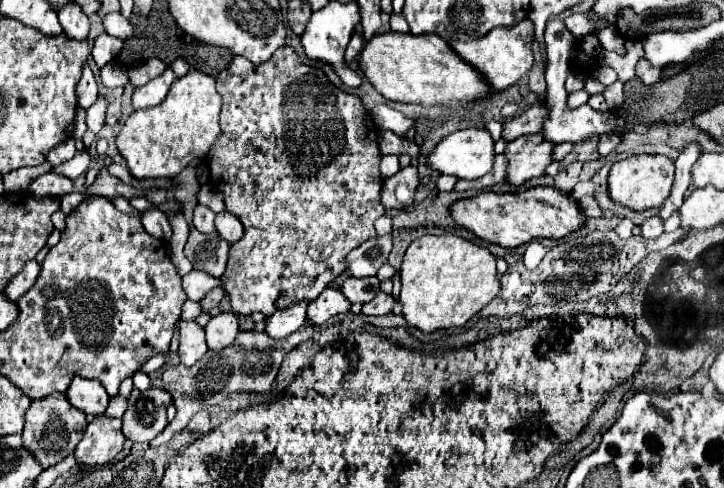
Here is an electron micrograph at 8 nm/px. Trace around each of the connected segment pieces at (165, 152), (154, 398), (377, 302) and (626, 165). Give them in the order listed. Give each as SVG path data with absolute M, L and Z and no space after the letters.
M189 71L185 77L175 79L171 85L165 101L155 107L155 109L143 109L143 111L133 111L131 117L125 121L121 133L117 135L117 147L121 155L127 161L129 173L135 179L159 179L159 177L175 177L179 175L193 159L205 157L211 149L211 145L219 139L219 109L221 109L221 95L215 89L215 79L199 73L199 71Z
M133 389L123 413L123 433L139 443L155 439L167 425L167 407L171 401L171 393L165 389Z
M379 293L375 299L371 299L369 303L363 305L363 313L365 315L387 315L391 313L395 305L395 297L387 295L387 293Z
M633 155L633 157L623 159L611 167L609 177L607 177L609 197L619 205L629 207L631 211L645 211L651 207L661 207L671 191L673 173L675 173L675 167L673 167L673 161L669 157Z

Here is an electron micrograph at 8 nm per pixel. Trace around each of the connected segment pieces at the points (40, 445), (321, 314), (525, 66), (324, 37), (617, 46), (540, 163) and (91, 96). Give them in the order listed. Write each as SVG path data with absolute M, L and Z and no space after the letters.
M51 393L45 399L33 401L25 413L25 427L23 427L23 447L29 449L29 453L43 465L43 469L49 469L63 461L67 455L73 453L77 441L83 437L87 427L87 417L83 411L75 409L65 393Z
M327 287L319 295L319 299L309 303L307 317L313 325L323 325L331 317L335 317L339 313L349 313L349 311L351 311L351 301L347 301L347 297L343 297L343 293L339 289Z
M523 19L521 23L513 27L495 27L485 37L475 41L451 41L453 49L463 57L467 63L471 63L475 69L479 69L491 87L497 91L503 91L515 83L519 83L523 77L529 75L533 69L533 45L535 45L535 25L531 19Z
M329 1L323 9L315 11L305 27L305 33L301 35L301 43L303 43L303 49L307 53L307 57L311 59L319 59L319 61L325 61L329 65L335 67L337 75L343 79L345 85L349 87L359 87L361 85L361 79L355 75L355 71L351 71L343 59L343 53L345 53L345 47L351 39L351 35L355 33L355 27L361 23L361 9L359 9L359 3L357 1L349 1L349 3L341 3L341 1Z
M607 27L607 29L597 29L595 37L599 39L601 47L607 51L615 51L615 53L623 53L623 43L625 39L617 33L615 27Z
M543 133L523 135L511 141L505 149L509 159L507 181L513 185L523 185L533 177L545 175L545 169L553 161L553 149L557 145L547 141Z
M89 65L85 67L85 71L77 83L77 101L79 101L79 107L91 107L97 101L97 81L95 81Z

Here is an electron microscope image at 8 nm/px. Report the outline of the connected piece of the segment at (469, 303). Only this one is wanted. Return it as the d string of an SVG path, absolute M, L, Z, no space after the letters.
M425 235L413 241L405 251L399 273L403 283L399 295L403 315L411 327L425 333L445 327L463 327L499 293L499 277L491 251L457 235Z

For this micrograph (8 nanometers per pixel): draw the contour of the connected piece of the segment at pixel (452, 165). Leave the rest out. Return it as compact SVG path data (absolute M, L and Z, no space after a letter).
M471 127L471 129L455 131L455 133L447 135L445 139L441 139L441 143L433 149L433 153L429 153L427 163L429 163L429 167L441 171L443 175L453 175L459 179L479 179L493 169L495 141L487 129Z

